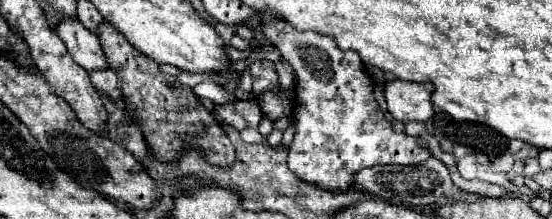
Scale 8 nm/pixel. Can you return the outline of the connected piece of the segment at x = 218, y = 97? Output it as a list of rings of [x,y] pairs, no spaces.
[[[214,82],[196,84],[196,86],[194,86],[194,92],[196,92],[196,96],[208,98],[208,100],[212,100],[214,104],[226,104],[226,102],[230,102],[230,98],[234,98],[232,94],[226,94],[224,88],[218,86],[218,84],[214,84]]]

